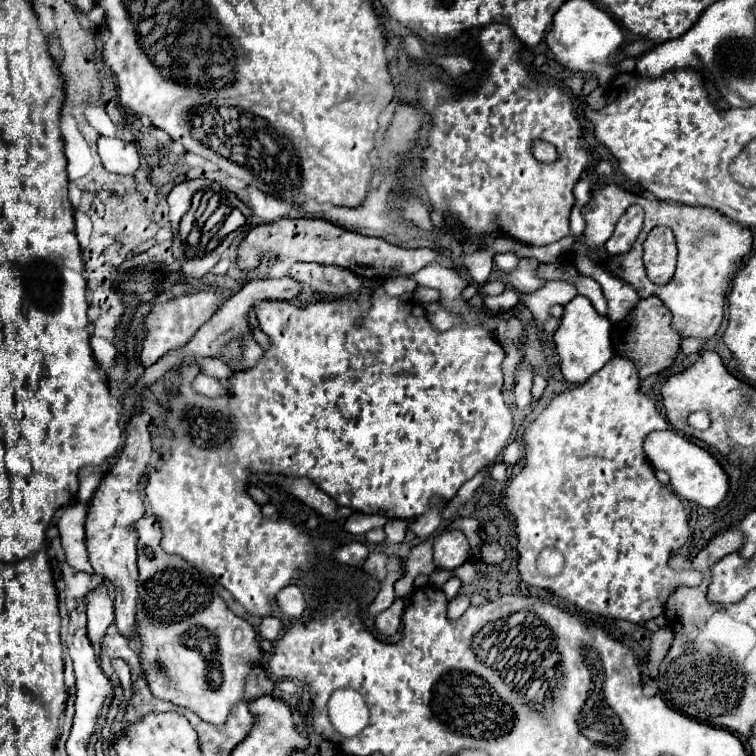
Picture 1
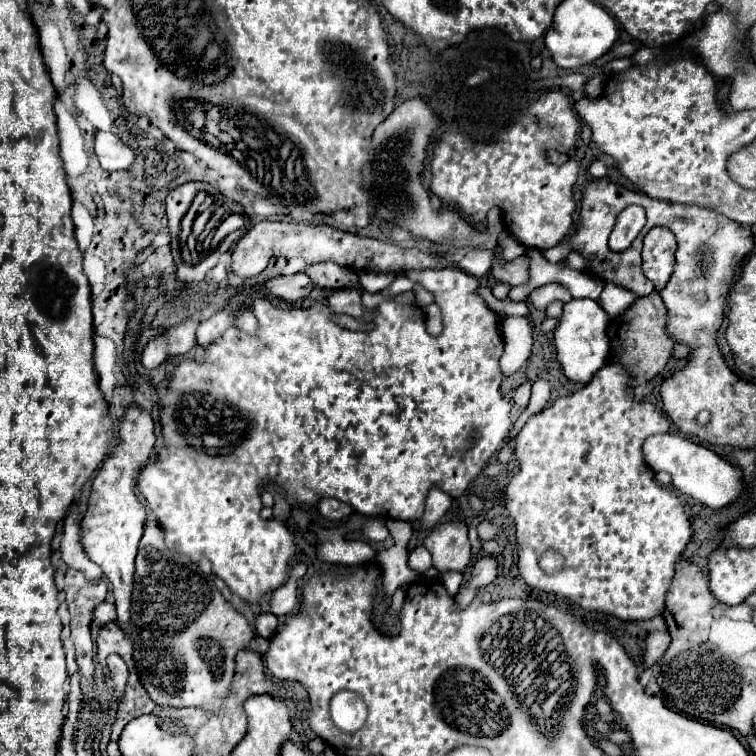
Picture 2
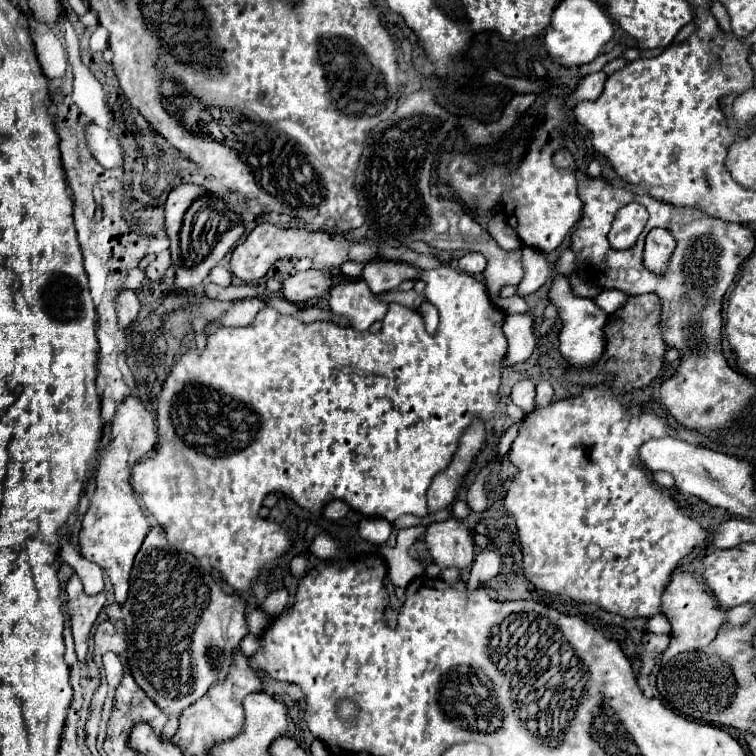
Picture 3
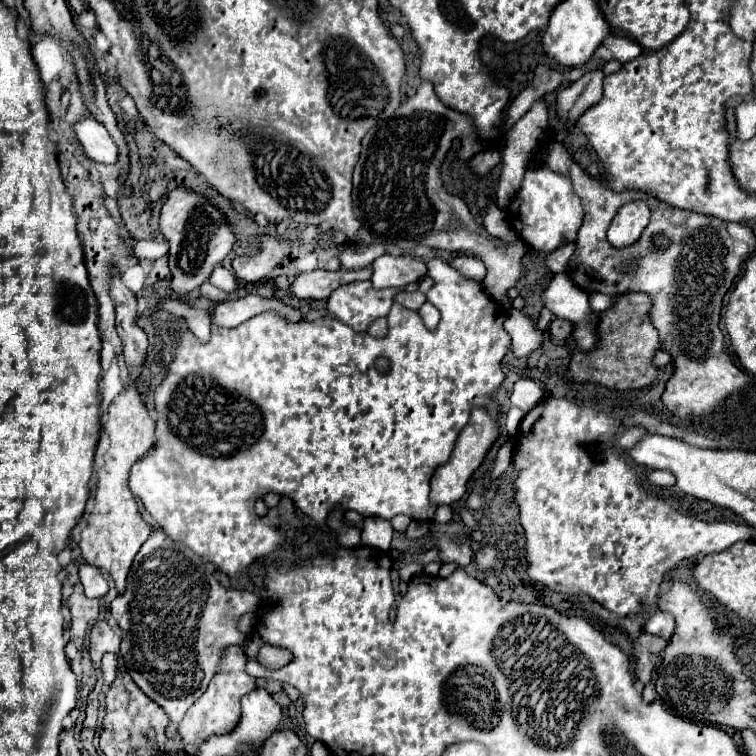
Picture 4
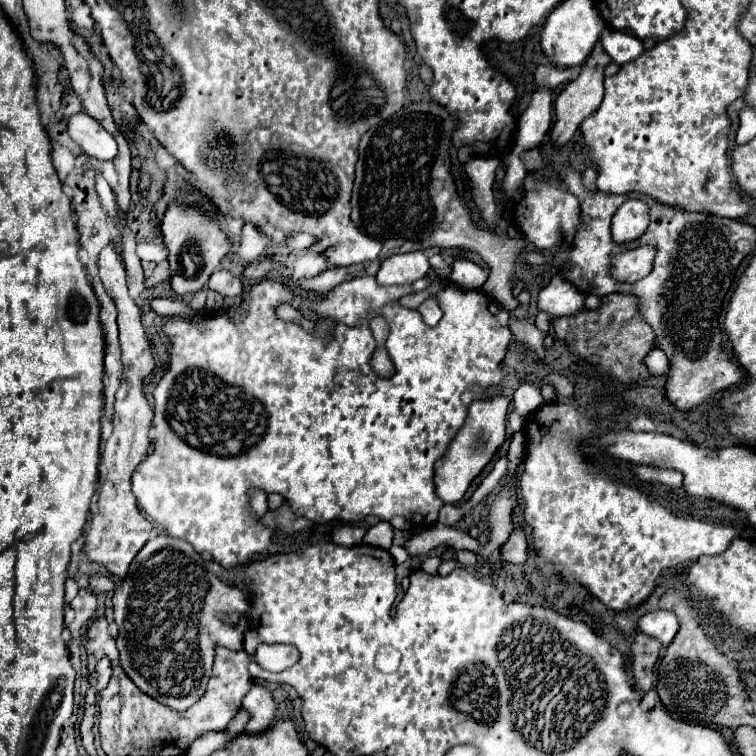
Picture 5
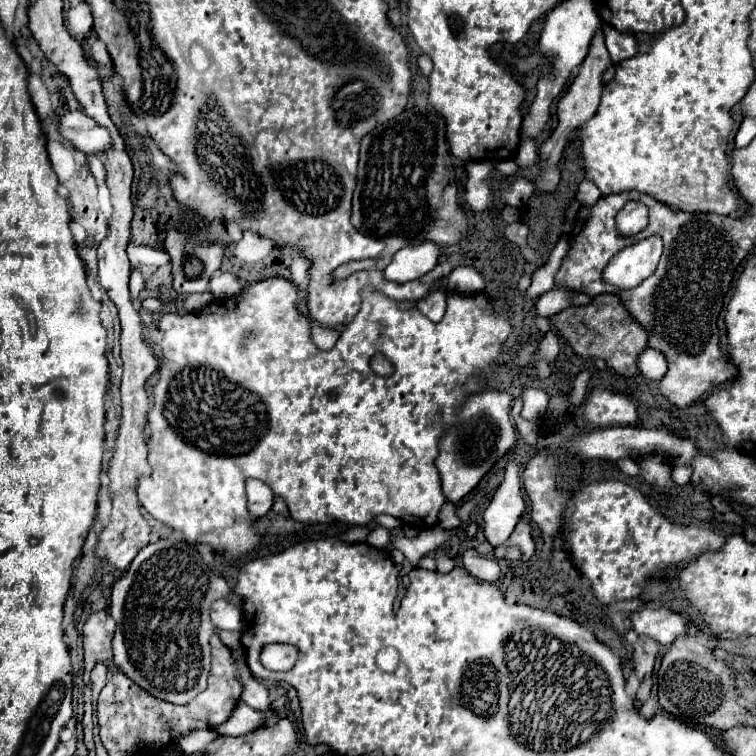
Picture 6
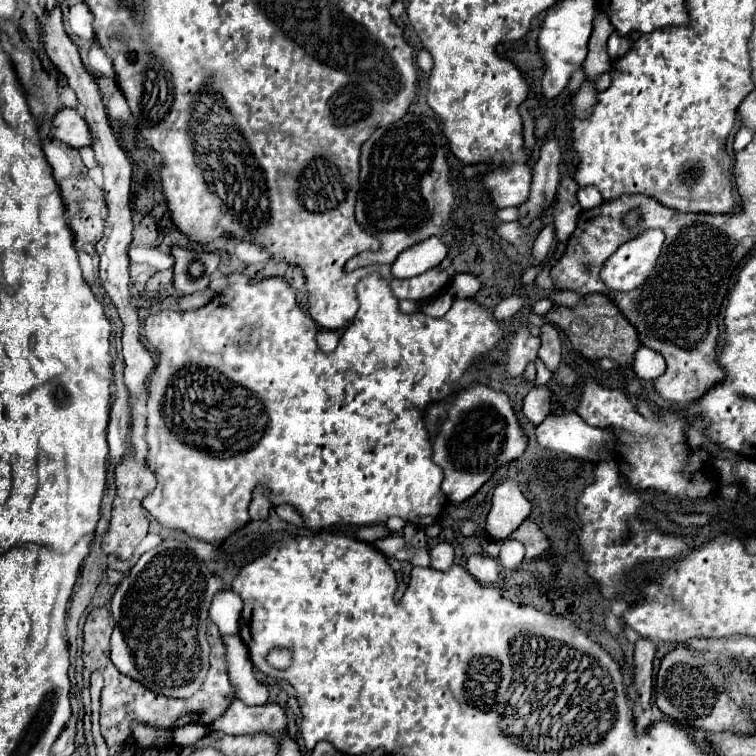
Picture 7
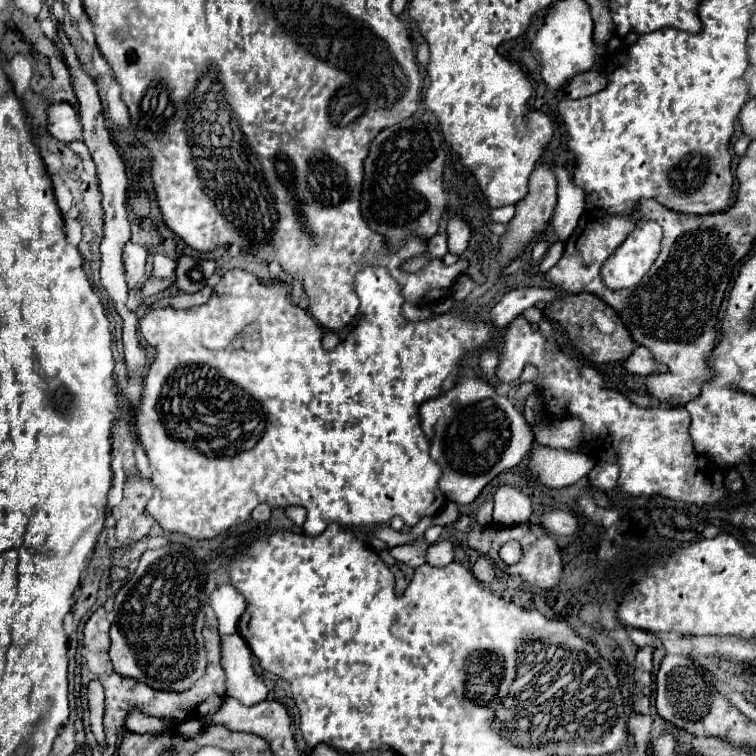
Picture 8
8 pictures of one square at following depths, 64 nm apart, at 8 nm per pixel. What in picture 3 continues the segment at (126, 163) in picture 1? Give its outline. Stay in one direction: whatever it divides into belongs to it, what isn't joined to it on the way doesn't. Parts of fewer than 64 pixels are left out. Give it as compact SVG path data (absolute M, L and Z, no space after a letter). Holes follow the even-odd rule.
M88 124L84 128L84 132L86 132L88 148L90 148L96 162L100 162L104 168L122 166L124 150L118 144L118 138L110 130L106 130L98 124Z

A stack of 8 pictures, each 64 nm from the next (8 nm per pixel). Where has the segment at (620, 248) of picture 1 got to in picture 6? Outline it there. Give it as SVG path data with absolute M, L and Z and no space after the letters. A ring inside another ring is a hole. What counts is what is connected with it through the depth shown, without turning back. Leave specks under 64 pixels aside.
M640 202L626 204L616 216L616 226L624 236L632 236L644 230L644 224L648 224L648 210Z

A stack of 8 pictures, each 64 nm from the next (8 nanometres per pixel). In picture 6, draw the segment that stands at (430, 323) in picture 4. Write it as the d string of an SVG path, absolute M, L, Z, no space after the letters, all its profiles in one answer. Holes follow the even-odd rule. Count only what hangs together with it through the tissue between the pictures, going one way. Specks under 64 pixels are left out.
M436 290L436 292L430 292L426 298L422 298L418 302L418 310L428 316L432 322L438 322L444 312L446 312L446 292L444 290Z

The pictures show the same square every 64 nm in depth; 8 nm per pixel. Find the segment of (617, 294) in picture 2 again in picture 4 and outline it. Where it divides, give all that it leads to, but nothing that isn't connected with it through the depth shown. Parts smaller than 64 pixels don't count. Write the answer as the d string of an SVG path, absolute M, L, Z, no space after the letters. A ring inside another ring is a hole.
M590 294L590 308L594 312L602 312L606 308L606 304L612 302L612 296L604 296L604 294Z

